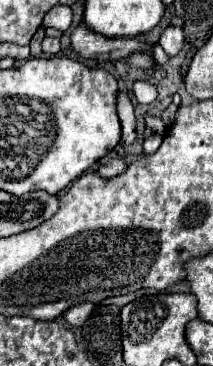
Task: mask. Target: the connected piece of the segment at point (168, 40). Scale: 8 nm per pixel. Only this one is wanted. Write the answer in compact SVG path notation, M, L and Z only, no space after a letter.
M168 26L162 34L160 34L160 46L164 48L164 52L168 56L176 56L182 50L184 44L184 32L182 28L176 26Z

